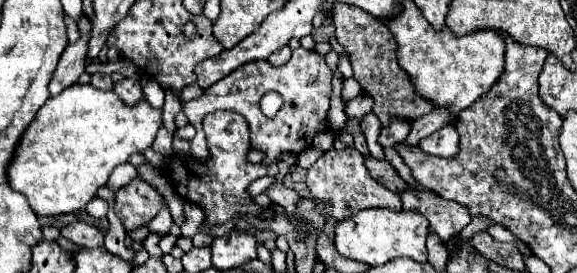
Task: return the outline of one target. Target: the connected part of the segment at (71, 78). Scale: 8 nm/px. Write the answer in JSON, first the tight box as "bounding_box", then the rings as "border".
{"bounding_box":[50,16,86,96],"border":[[[86,16],[84,20],[78,20],[80,26],[80,34],[82,38],[76,44],[68,44],[66,50],[62,52],[56,72],[50,80],[50,96],[58,96],[64,88],[68,88],[70,84],[76,84],[80,74],[86,68]]]}

